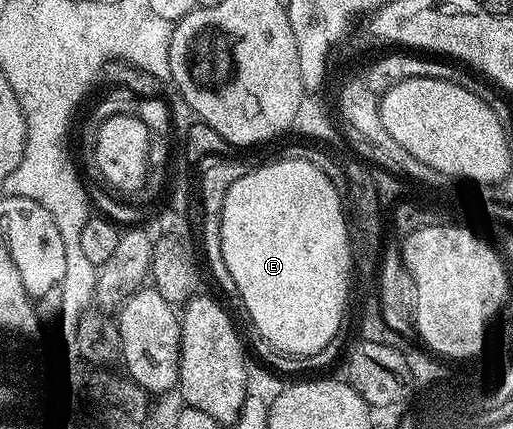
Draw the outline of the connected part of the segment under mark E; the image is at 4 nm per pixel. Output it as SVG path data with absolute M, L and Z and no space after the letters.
M286 165L276 169L262 169L255 177L249 177L235 189L225 195L222 217L220 219L220 251L223 253L225 267L236 284L238 300L242 308L247 308L251 321L255 324L258 336L267 341L281 353L289 353L292 357L308 357L332 344L343 325L343 312L347 309L347 284L353 281L351 246L348 244L348 214L345 212L345 201L340 190L333 182L326 182L315 174L310 167Z

